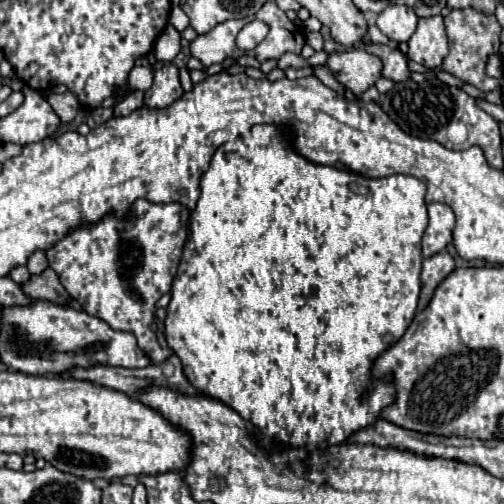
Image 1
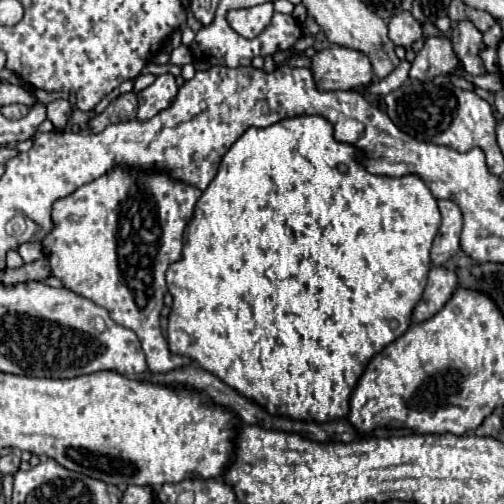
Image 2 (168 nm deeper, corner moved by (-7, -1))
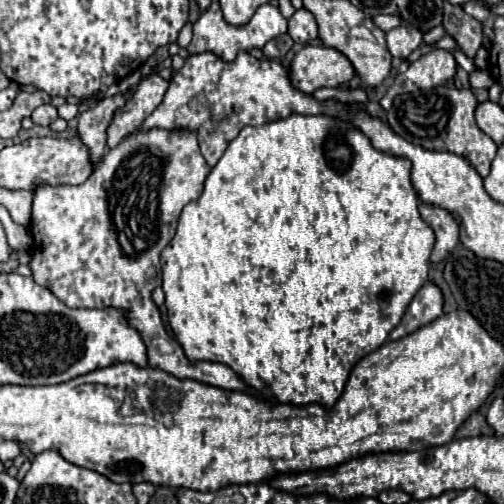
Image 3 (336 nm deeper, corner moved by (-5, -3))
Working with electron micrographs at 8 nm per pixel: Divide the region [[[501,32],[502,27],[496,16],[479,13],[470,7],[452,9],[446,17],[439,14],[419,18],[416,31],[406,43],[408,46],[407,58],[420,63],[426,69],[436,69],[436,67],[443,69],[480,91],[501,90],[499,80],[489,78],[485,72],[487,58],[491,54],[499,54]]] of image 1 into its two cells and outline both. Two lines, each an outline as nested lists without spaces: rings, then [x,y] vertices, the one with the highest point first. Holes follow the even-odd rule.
[[[470,7],[467,9],[452,9],[449,15],[443,17],[449,44],[448,56],[445,57],[440,69],[458,77],[460,81],[470,83],[483,92],[501,90],[499,80],[489,78],[485,72],[487,58],[491,54],[499,54],[501,44],[500,27],[496,16],[479,13]]]
[[[439,14],[419,18],[416,31],[406,45],[408,46],[407,58],[420,63],[426,69],[441,68],[449,52],[443,17]]]

